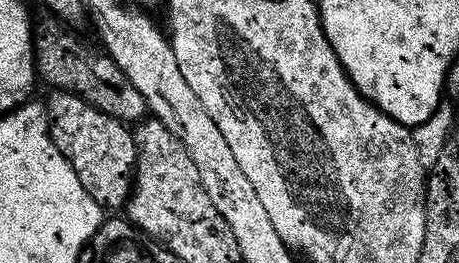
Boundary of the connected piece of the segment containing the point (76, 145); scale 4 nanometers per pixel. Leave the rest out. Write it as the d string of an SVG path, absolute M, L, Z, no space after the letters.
M51 90L49 94L50 96L44 99L44 106L50 124L50 136L56 149L64 153L68 165L72 165L76 177L80 177L80 185L84 185L88 197L92 197L92 201L99 203L103 209L125 208L126 201L130 197L130 189L134 186L134 162L138 156L131 128L121 119L108 117L100 109L88 105L88 101L70 91Z

